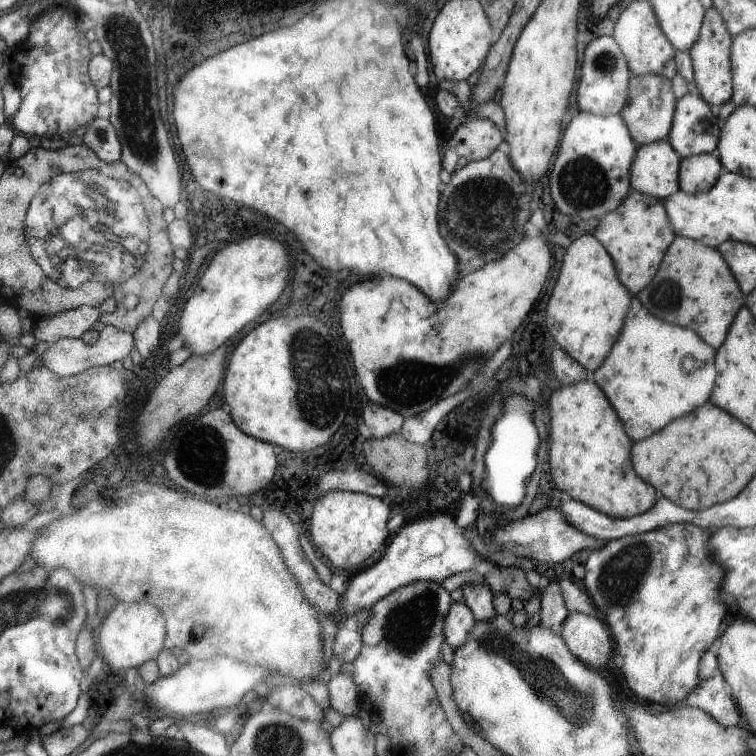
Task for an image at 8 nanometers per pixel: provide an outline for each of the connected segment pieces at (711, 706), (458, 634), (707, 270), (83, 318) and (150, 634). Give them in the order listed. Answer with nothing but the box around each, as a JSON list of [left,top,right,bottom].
[[682,652,740,727],[445,601,477,650],[637,237,746,350],[32,305,100,344],[96,602,167,670]]

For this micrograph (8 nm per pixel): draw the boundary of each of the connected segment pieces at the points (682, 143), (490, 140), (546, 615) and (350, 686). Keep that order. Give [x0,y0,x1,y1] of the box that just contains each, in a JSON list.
[[668,93,721,159],[446,119,502,161],[539,581,569,635],[328,673,359,717]]

